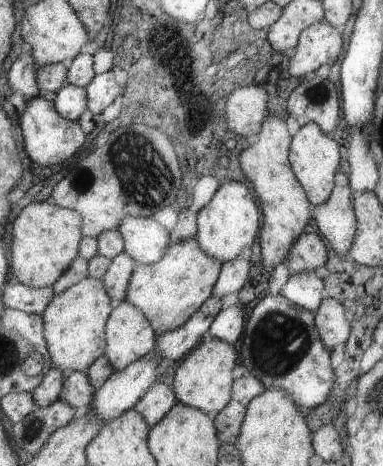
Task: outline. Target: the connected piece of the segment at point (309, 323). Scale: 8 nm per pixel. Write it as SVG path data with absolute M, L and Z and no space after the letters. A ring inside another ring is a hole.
M267 292L251 308L249 318L245 320L239 348L241 366L245 366L251 376L261 380L267 390L285 390L297 408L315 408L327 400L333 384L327 350L333 350L337 344L347 344L347 340L349 318L337 300L323 296L319 308L311 314L291 304L285 296L271 296ZM323 346L327 346L327 350Z

